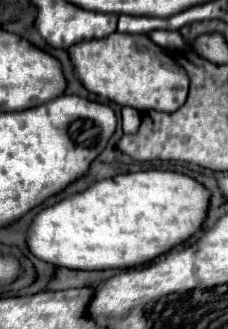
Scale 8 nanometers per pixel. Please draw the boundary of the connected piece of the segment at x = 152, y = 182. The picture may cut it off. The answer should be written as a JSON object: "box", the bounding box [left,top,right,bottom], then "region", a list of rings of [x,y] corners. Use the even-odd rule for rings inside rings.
{"box":[26,171,210,269],"region":[[[138,171],[102,179],[88,189],[68,195],[66,199],[44,207],[30,223],[26,233],[26,245],[30,253],[46,263],[68,269],[130,269],[152,261],[166,253],[170,247],[186,241],[204,221],[210,193],[194,179],[172,171]]]}

